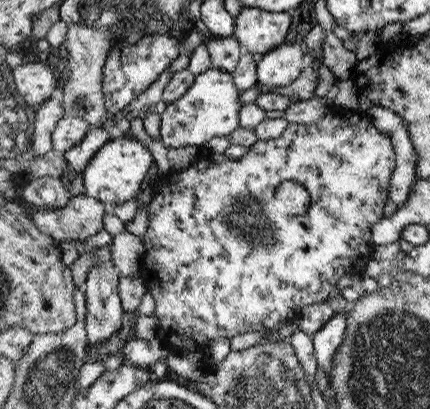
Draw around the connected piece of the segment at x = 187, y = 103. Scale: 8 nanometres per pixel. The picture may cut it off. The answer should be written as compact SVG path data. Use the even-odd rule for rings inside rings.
M212 68L198 75L196 84L180 100L170 103L162 114L162 140L172 148L180 148L205 146L216 136L229 136L239 127L243 110L241 94L242 90L234 86L232 72Z

